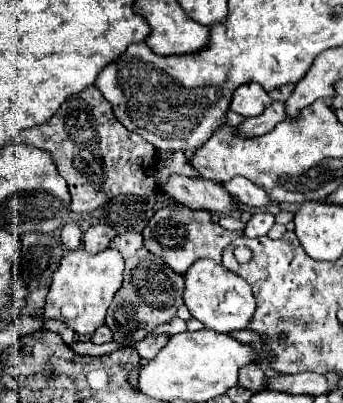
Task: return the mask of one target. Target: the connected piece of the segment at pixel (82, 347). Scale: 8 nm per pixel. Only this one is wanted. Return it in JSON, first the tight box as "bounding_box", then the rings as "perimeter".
{"bounding_box":[70,340,119,356],"perimeter":[[[76,340],[70,345],[70,347],[75,353],[79,355],[97,356],[116,351],[119,349],[119,344],[111,341],[102,345],[95,345],[91,342],[81,342]]]}

